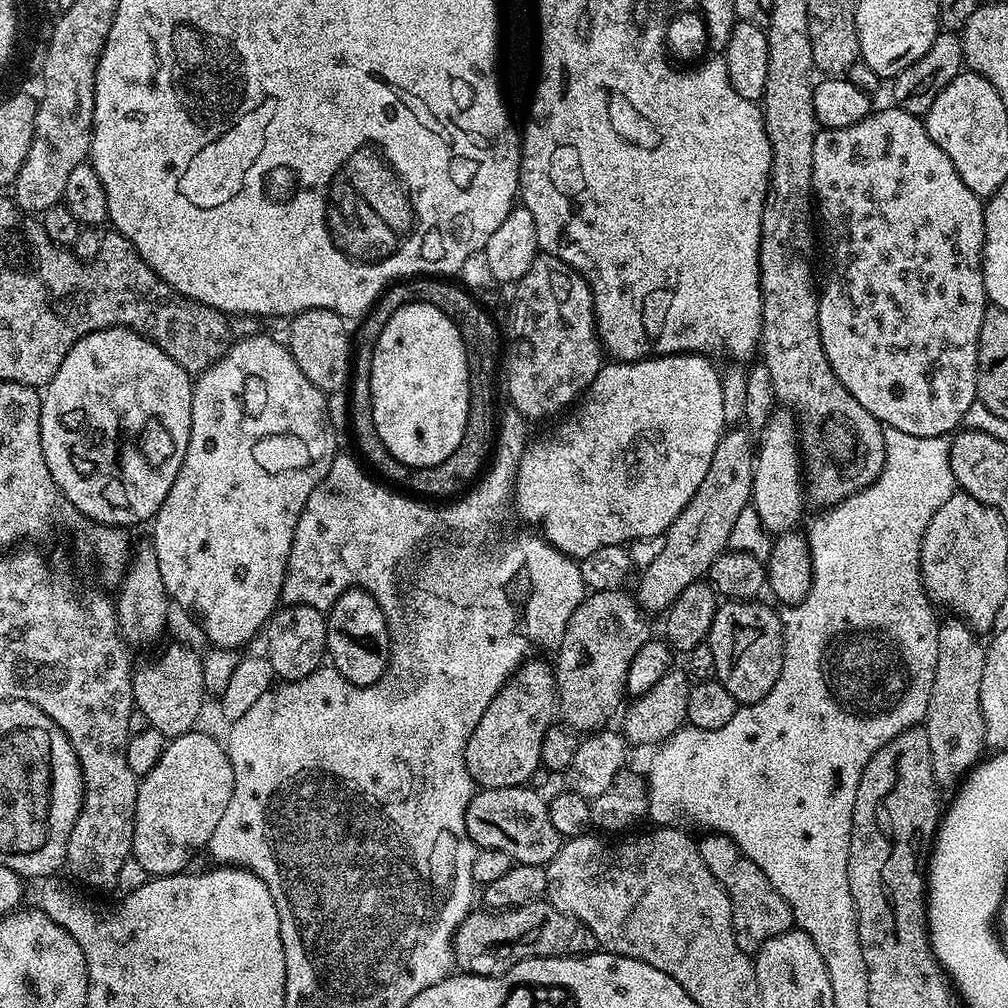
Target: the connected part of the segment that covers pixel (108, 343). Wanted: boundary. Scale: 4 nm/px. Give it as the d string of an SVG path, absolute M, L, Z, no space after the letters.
M103 328L97 332L86 334L62 358L62 366L58 366L58 374L54 374L52 381L43 389L40 401L40 433L42 434L42 454L46 458L46 466L59 486L61 492L77 512L98 524L115 524L129 526L151 521L156 512L166 502L166 494L170 494L170 486L174 486L174 478L178 478L178 470L182 466L182 458L186 458L186 446L190 442L192 429L192 385L193 377L166 350L154 346L142 334L132 328Z

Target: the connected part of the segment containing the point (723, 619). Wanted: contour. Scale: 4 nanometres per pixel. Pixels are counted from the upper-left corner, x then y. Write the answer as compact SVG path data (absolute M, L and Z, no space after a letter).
M729 600L721 603L714 614L706 643L714 654L715 679L735 698L737 705L753 704L778 682L784 661L784 627L780 613L756 600Z

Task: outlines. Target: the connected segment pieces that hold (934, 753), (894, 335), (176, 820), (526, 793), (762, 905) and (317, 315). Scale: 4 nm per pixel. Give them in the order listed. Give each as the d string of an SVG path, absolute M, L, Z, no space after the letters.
M959 618L947 619L939 621L938 666L934 666L934 686L930 690L930 702L922 726L926 730L926 738L930 738L930 762L937 789L955 790L960 787L964 777L980 763L986 752L984 715L980 705L982 670L986 670L986 648L983 643L980 645L981 637L963 620Z
M887 107L888 108L882 109L881 112L879 112L879 110L873 111L865 118L865 120L858 122L854 126L846 126L845 128L826 128L817 131L816 137L814 138L814 154L812 155L812 191L814 193L814 204L818 209L818 228L822 233L822 256L824 252L824 276L822 272L822 283L818 288L818 295L820 298L820 301L818 302L818 330L822 334L822 350L826 350L826 358L830 362L830 366L834 370L838 382L842 382L842 386L846 386L848 393L854 398L858 398L858 402L862 402L862 406L866 406L866 410L870 410L870 414L874 414L876 420L879 420L881 424L893 428L894 430L902 430L902 434L914 434L918 438L948 436L949 434L955 433L958 426L964 424L966 410L970 410L970 406L977 403L978 400L976 394L978 334L982 330L982 318L986 311L984 279L982 278L982 256L984 254L984 204L982 203L981 197L975 196L970 190L970 186L966 186L966 182L962 182L962 178L958 178L958 170L954 170L954 162L950 162L950 158L946 158L946 154L942 154L942 150L936 145L934 138L930 138L930 134L924 128L923 119L918 116L906 114L898 107Z
M191 730L181 736L169 739L168 745L162 750L162 758L158 758L158 762L154 762L154 770L150 770L138 780L138 798L136 799L136 817L134 818L134 842L132 843L131 859L142 862L142 870L148 872L149 877L157 876L174 876L177 872L185 871L189 867L188 864L201 851L207 849L210 838L214 834L214 829L218 827L218 821L222 819L222 814L226 810L226 806L230 806L230 794L234 790L234 770L230 766L230 758L228 757L228 749L223 743L220 744L212 736L207 736L199 730Z
M532 786L480 788L468 803L466 830L477 849L503 850L517 864L546 866L558 854L562 843L562 837L550 822L548 800L540 797Z
M708 834L705 837L705 840L699 841L700 853L710 874L718 878L730 898L734 938L742 951L755 954L763 944L770 942L770 938L793 927L792 908L786 898L782 898L782 894L770 886L770 878L766 878L766 874L762 874L762 870L758 870L758 866L754 866L754 862L750 862L750 858L738 850L731 838L719 834Z
M306 310L291 317L288 328L286 347L292 353L294 362L298 362L298 370L314 382L319 392L331 394L350 380L350 357L354 352L353 341L348 341L348 328L345 317L339 316L334 310Z

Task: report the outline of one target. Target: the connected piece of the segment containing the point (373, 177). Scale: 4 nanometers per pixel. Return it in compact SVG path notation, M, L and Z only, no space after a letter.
M360 140L360 144L356 144L354 154L350 154L350 158L346 158L342 166L338 166L335 174L324 180L324 212L320 212L320 220L324 220L324 240L328 240L328 244L332 244L332 248L336 248L336 252L340 252L340 256L344 256L348 264L356 264L356 268L372 268L372 264L376 264L376 268L380 268L380 264L388 264L392 256L400 256L400 248L404 248L404 244L408 244L408 240L416 236L416 228L420 228L420 208L416 208L416 188L412 188L412 184L404 180L404 172L400 172L400 168L392 164L392 156L384 153L384 144L380 144L380 140Z

